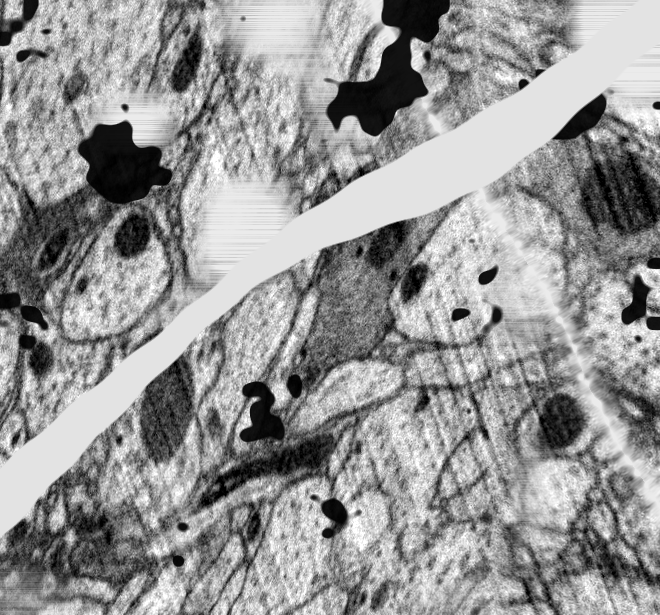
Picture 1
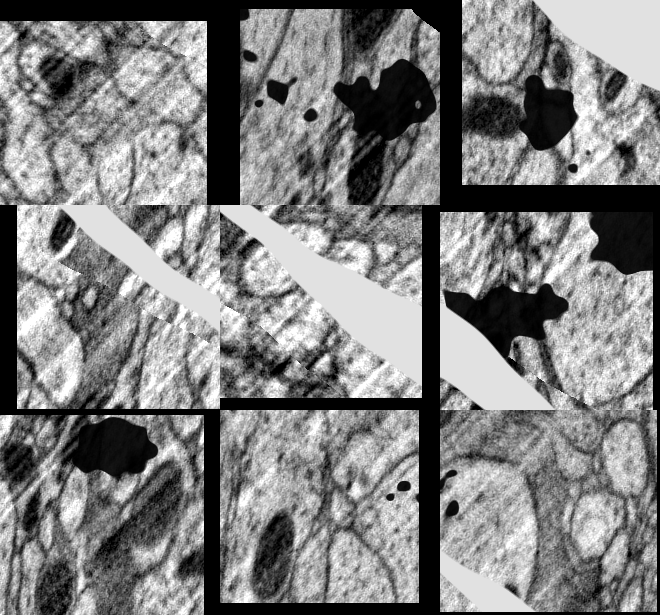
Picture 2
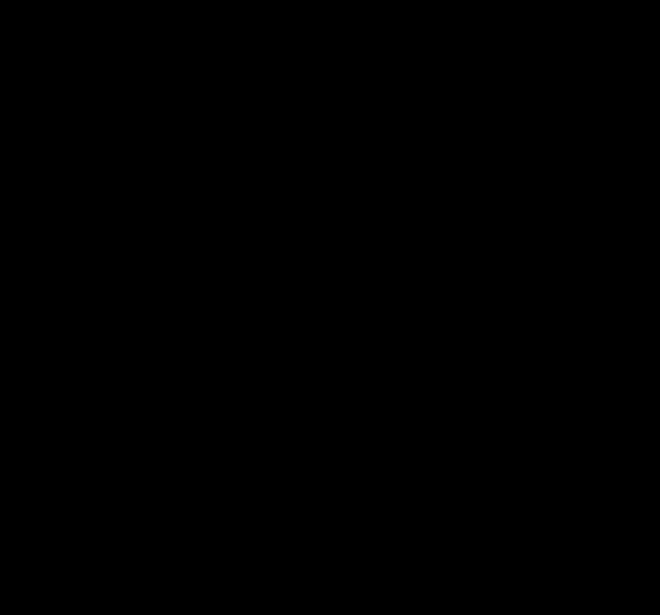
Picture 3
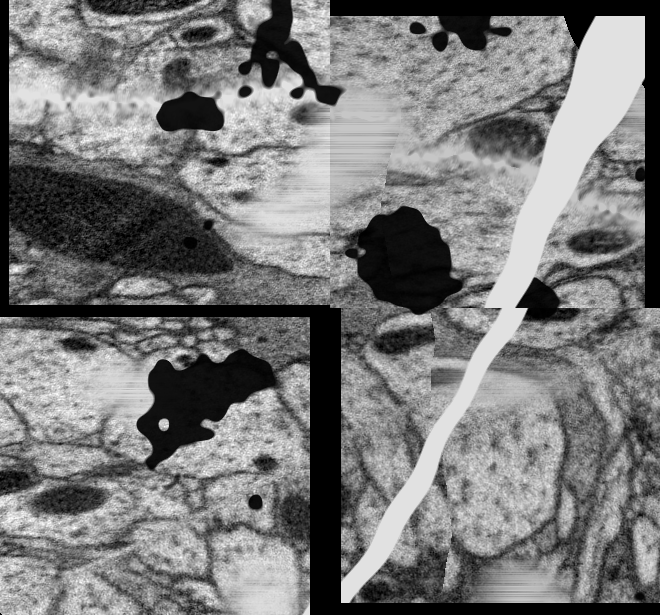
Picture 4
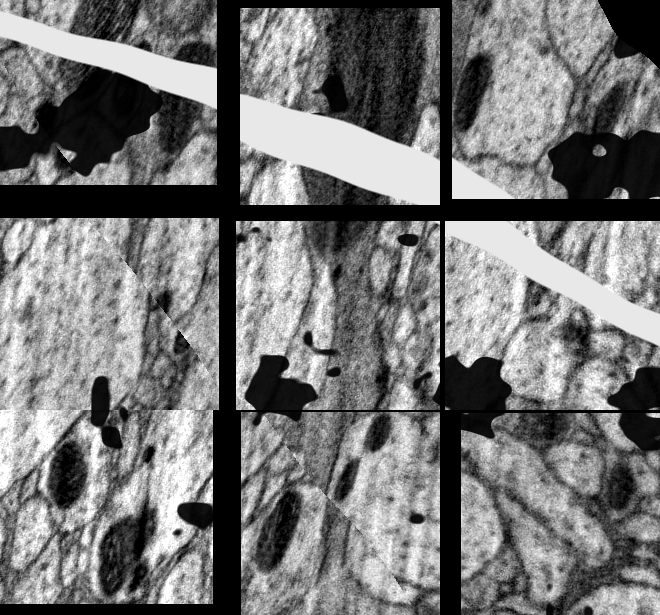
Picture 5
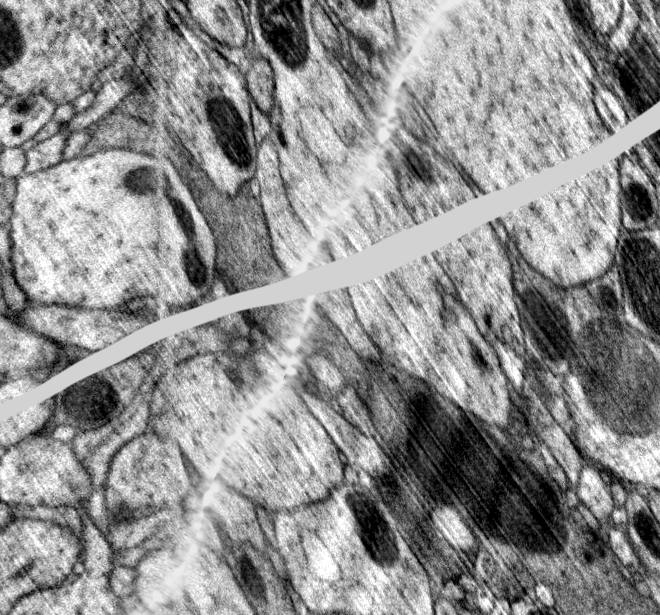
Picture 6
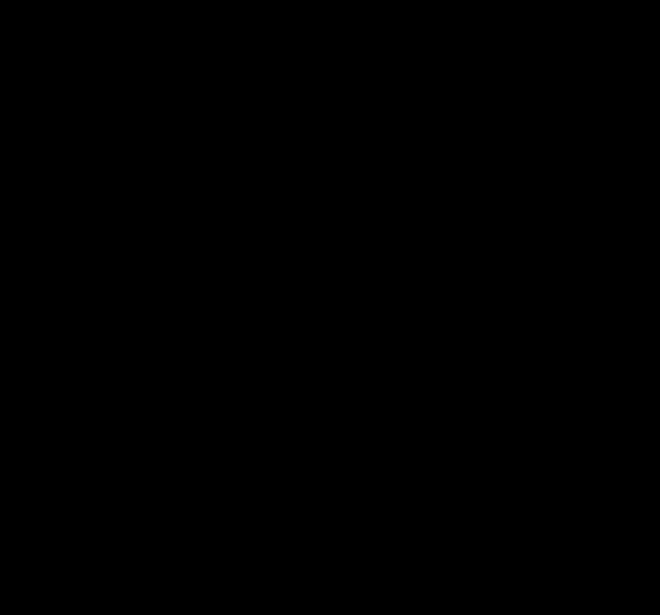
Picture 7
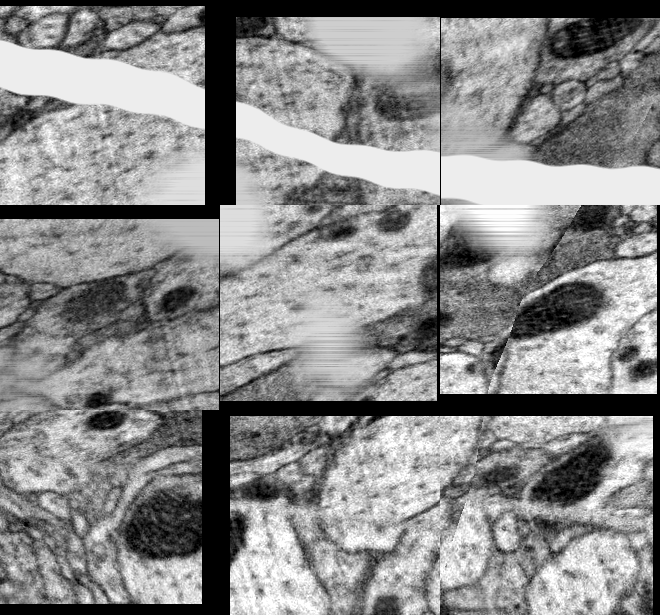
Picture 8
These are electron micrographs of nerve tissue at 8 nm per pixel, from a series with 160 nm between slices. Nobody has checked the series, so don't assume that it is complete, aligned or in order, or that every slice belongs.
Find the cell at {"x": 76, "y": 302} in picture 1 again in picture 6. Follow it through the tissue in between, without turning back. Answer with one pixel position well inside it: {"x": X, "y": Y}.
{"x": 445, "y": 203}

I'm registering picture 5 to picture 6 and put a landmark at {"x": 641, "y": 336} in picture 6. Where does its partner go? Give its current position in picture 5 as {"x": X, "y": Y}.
{"x": 139, "y": 18}

